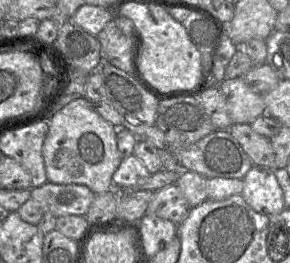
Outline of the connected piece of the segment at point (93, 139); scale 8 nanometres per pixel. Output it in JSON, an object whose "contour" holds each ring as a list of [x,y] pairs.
{"contour":[[[85,97],[75,99],[55,112],[43,143],[47,181],[87,186],[94,194],[112,189],[112,176],[122,157],[117,148],[117,128],[103,119]]]}

